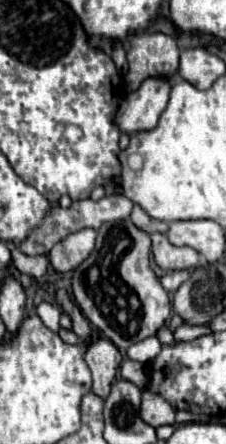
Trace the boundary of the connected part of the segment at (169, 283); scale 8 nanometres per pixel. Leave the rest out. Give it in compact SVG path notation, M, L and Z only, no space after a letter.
M183 269L183 271L167 271L165 275L159 277L159 281L161 281L161 285L163 285L169 293L175 293L175 291L179 289L179 285L191 277L191 273L193 273L193 271L187 271L187 269Z

